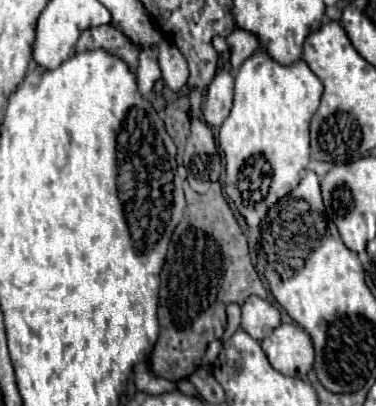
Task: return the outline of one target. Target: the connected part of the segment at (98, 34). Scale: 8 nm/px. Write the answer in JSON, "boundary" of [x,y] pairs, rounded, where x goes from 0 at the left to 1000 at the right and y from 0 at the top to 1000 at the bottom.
{"boundary":[[[295,59],[231,69],[199,108],[199,128],[221,123],[285,123],[290,133],[327,143],[348,177],[359,177],[370,158],[370,113],[359,113],[327,79],[306,74]]]}

